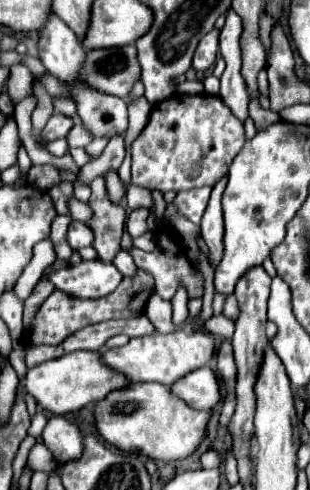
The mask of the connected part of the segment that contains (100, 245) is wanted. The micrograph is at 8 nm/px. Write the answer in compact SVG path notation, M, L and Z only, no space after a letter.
M96 177L90 183L92 195L88 201L88 207L92 209L92 217L88 219L88 227L94 233L92 247L98 253L98 259L112 263L120 247L120 237L124 233L124 209L114 205L108 199L106 183L102 177Z

